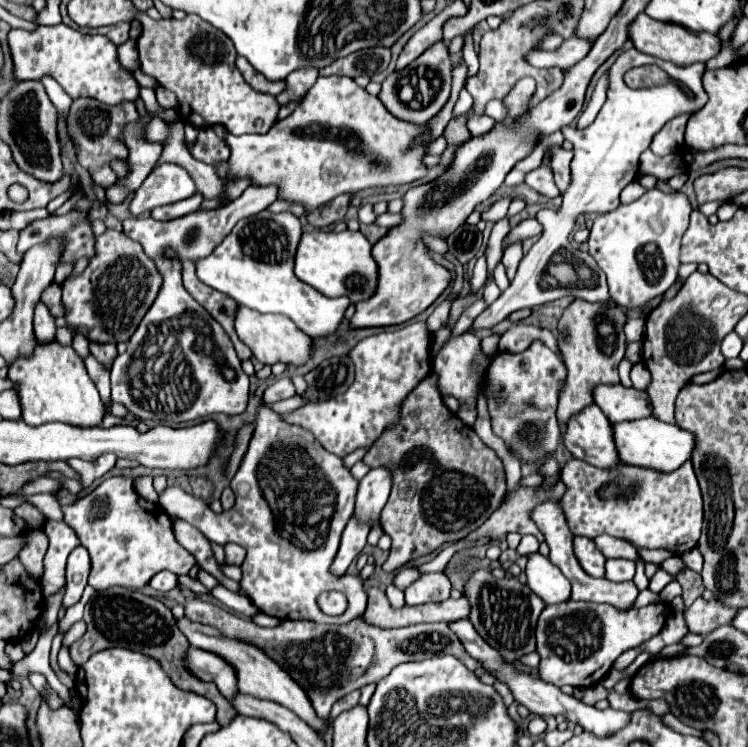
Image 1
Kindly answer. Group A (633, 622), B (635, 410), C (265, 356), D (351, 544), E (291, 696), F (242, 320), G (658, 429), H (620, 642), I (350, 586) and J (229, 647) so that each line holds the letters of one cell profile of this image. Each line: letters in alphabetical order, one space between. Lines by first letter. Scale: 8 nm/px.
A H
B
C F
D
E J
G
I

